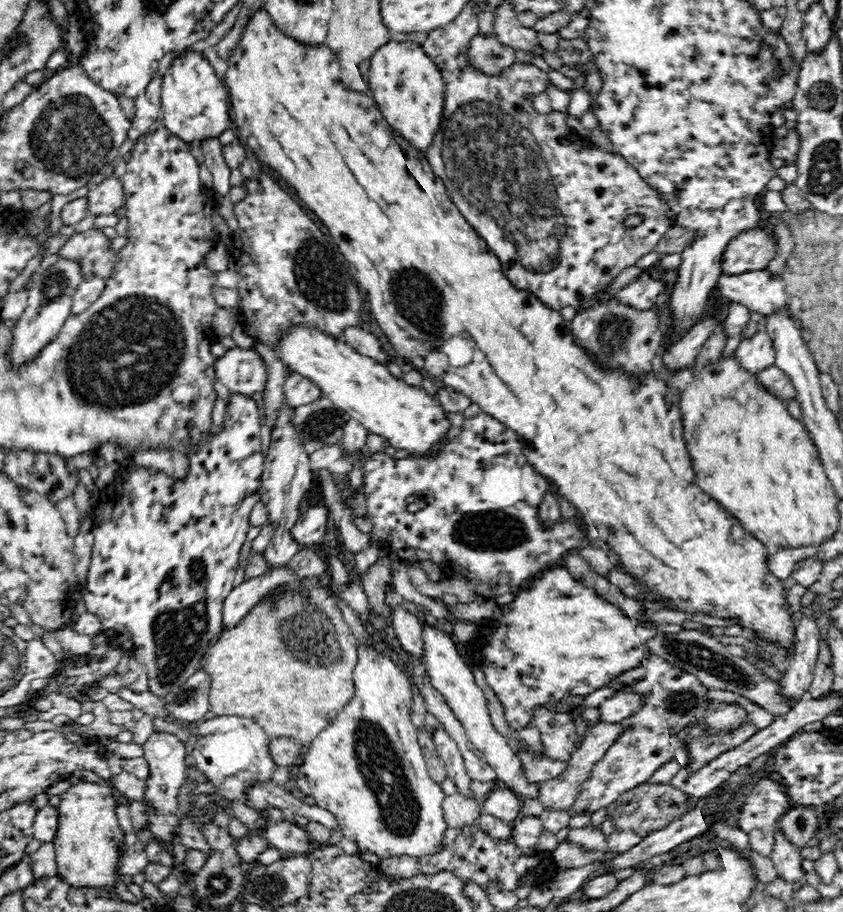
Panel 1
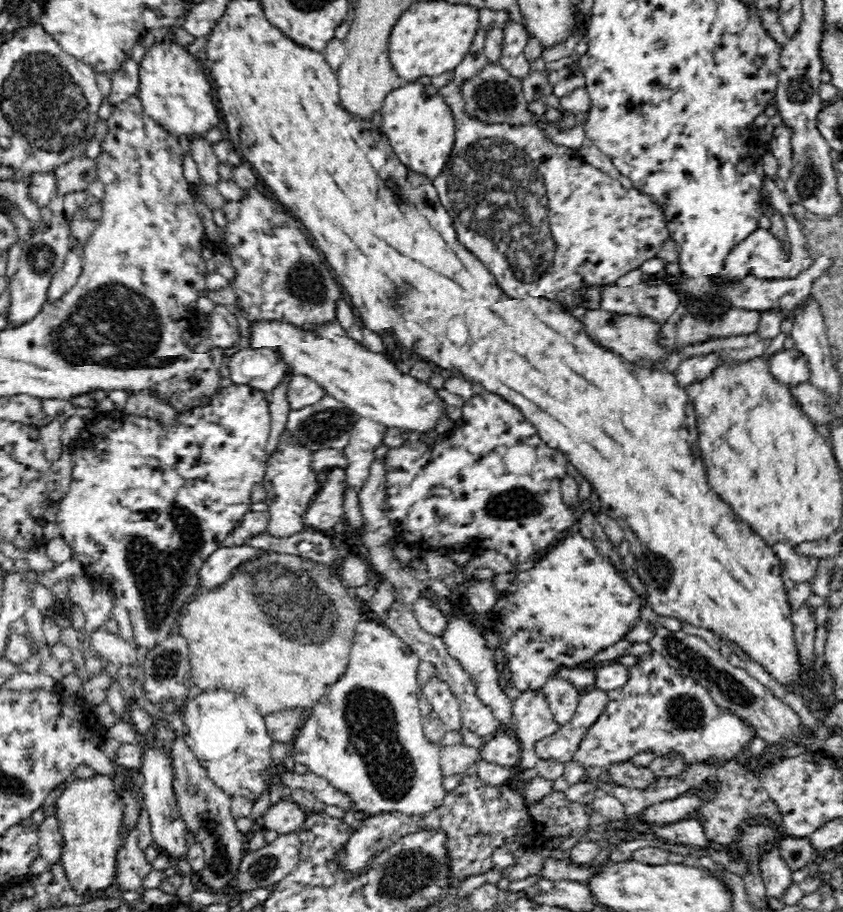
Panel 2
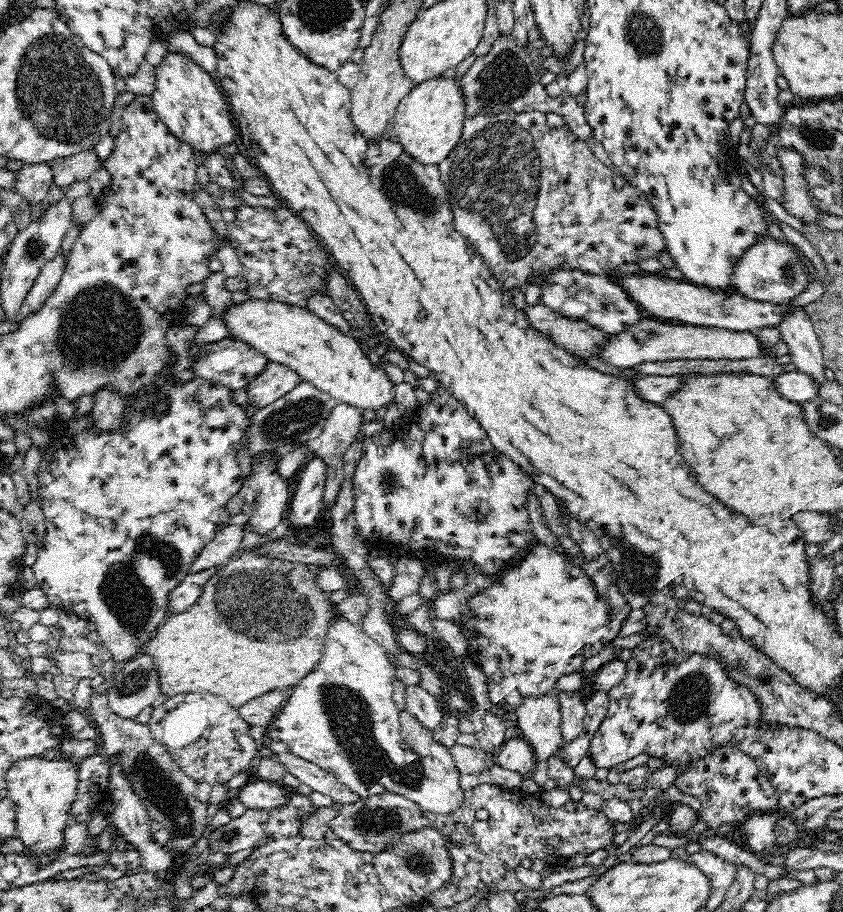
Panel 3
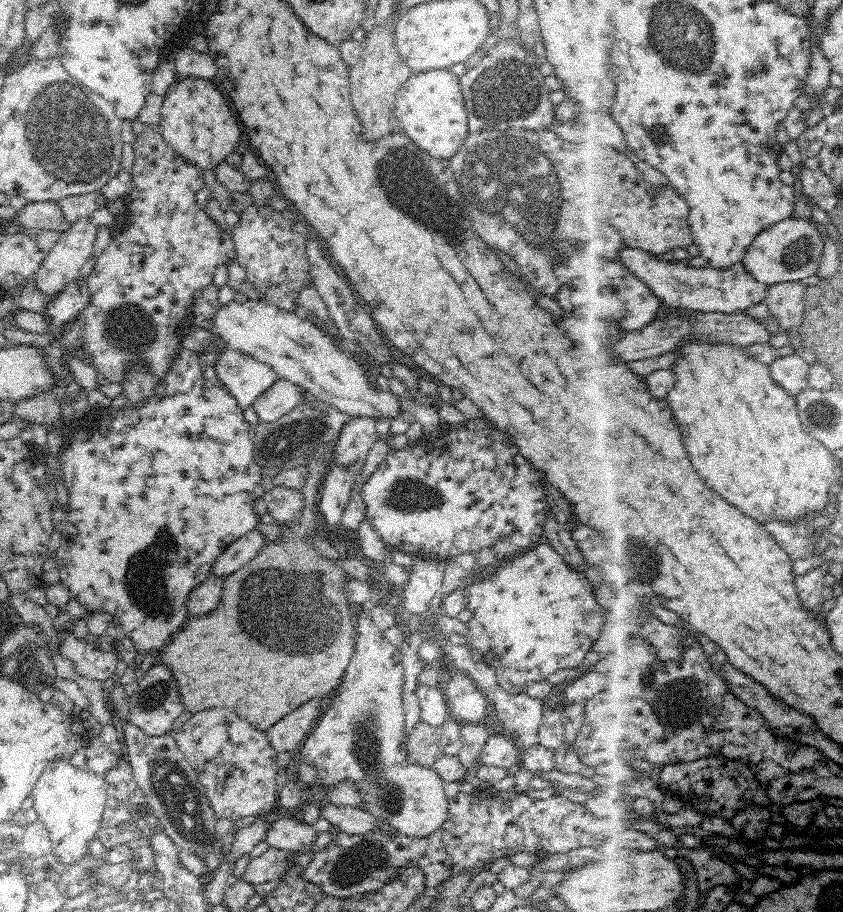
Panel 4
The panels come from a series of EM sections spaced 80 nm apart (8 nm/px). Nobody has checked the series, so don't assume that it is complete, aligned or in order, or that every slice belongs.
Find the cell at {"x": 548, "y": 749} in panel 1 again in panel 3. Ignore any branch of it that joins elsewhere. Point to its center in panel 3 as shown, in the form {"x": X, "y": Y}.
{"x": 573, "y": 719}

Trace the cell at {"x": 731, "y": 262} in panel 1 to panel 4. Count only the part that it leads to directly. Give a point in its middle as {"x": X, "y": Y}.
{"x": 790, "y": 250}

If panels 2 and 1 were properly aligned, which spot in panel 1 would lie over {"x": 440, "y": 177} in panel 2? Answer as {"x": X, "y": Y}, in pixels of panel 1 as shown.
{"x": 431, "y": 138}

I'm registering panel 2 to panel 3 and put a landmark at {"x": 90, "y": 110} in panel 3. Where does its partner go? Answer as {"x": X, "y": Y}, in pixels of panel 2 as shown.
{"x": 81, "y": 124}

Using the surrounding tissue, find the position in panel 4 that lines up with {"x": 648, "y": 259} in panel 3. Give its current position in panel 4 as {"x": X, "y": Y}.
{"x": 672, "y": 252}

